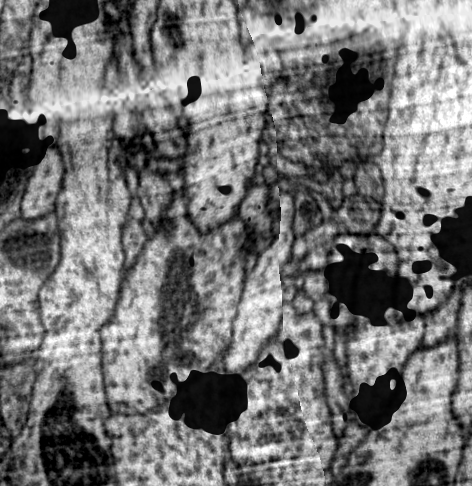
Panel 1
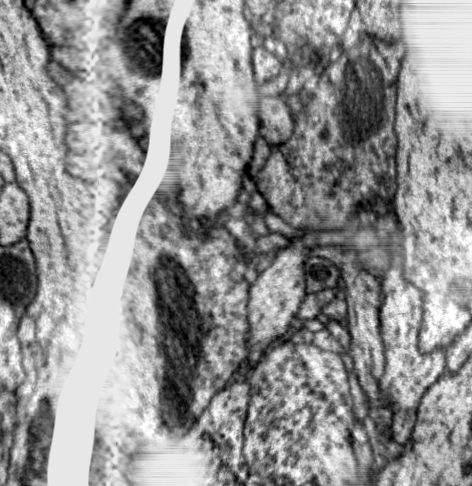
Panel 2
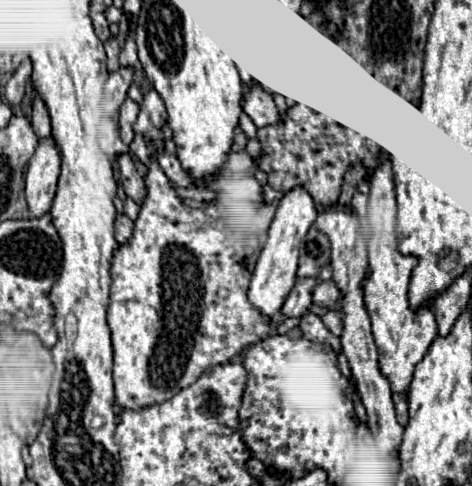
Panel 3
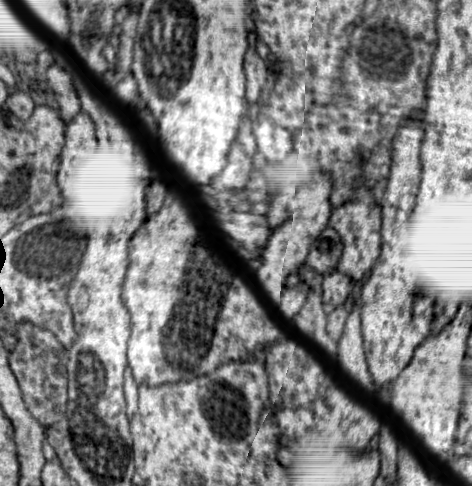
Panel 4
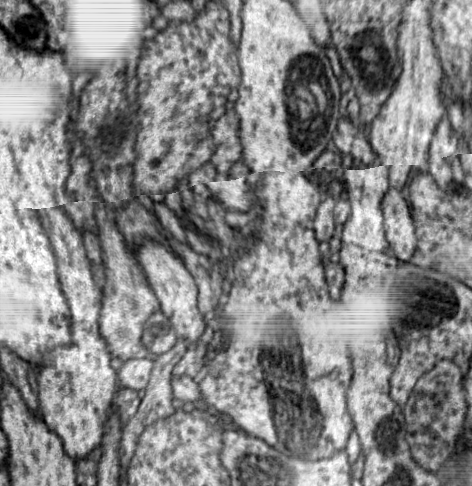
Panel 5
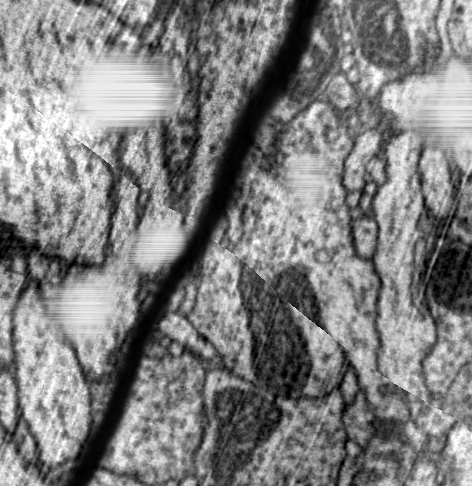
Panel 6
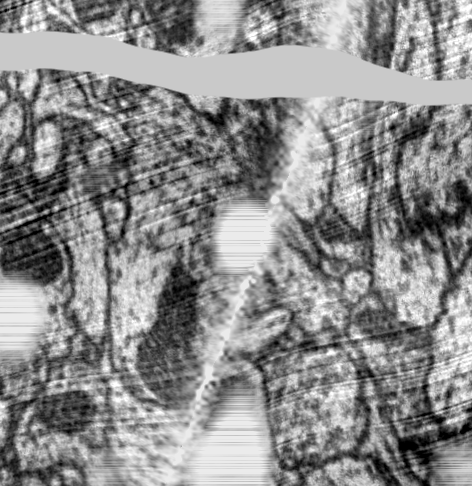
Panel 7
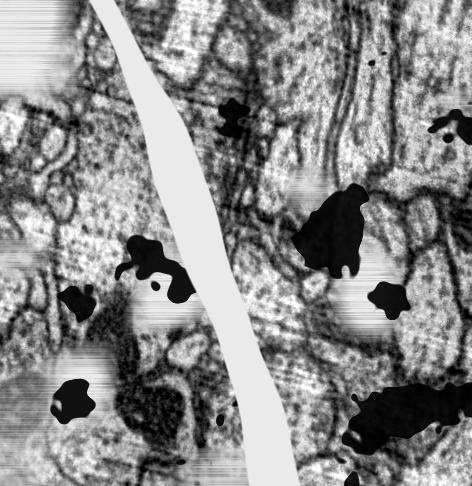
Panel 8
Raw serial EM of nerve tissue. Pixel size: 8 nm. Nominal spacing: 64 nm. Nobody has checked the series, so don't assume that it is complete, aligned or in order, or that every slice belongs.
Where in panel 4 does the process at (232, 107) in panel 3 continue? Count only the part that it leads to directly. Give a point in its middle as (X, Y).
(201, 81)

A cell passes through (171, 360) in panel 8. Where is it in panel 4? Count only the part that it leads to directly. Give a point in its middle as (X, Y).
(291, 301)

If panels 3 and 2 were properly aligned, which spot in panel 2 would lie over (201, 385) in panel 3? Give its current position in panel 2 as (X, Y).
(211, 413)

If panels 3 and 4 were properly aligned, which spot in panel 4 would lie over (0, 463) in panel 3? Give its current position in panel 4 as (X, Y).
(21, 451)

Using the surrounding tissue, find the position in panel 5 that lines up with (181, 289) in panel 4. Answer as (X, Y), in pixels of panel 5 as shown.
(305, 383)

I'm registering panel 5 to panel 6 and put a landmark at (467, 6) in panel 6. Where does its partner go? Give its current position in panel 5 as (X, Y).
(448, 6)

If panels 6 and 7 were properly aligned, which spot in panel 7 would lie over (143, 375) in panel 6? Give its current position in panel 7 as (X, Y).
(319, 363)

